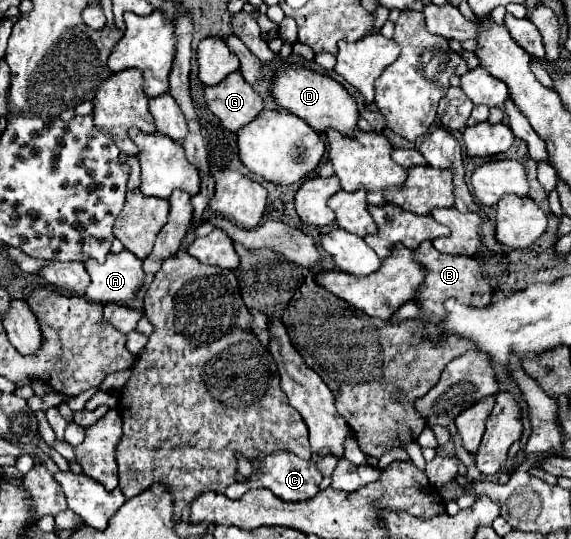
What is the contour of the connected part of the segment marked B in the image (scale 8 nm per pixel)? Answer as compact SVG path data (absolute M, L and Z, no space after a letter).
M422 241L418 245L418 249L414 249L414 261L420 263L426 271L422 285L418 287L418 291L414 295L414 303L426 307L428 311L432 311L436 315L444 315L446 311L442 309L442 303L450 297L454 297L460 303L470 305L470 307L486 307L490 303L492 287L486 283L484 277L480 277L480 267L472 257L446 255L446 253L436 251L430 241Z

